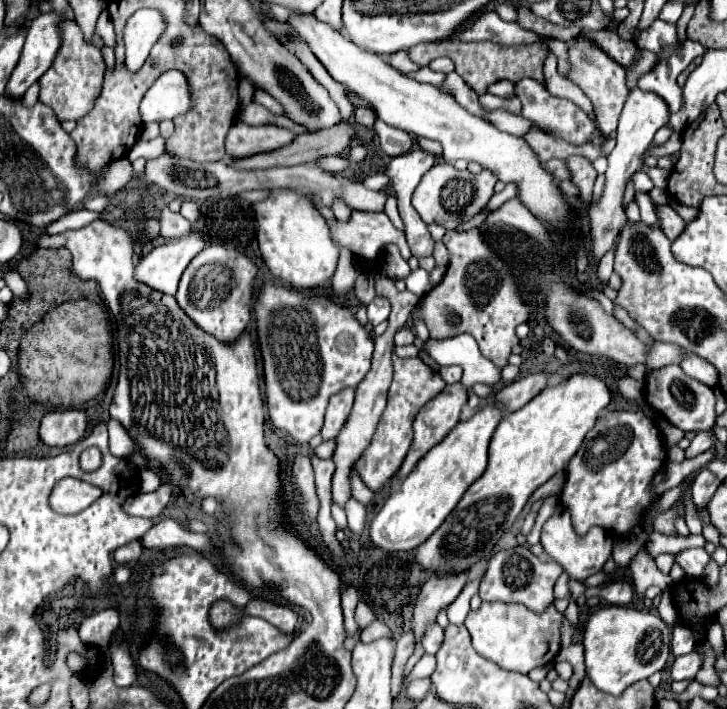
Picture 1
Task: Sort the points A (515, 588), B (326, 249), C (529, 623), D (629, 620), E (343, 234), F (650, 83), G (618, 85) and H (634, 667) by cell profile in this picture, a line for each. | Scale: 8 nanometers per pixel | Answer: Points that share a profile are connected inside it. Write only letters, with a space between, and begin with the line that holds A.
A
B
C
D H
E
F
G

